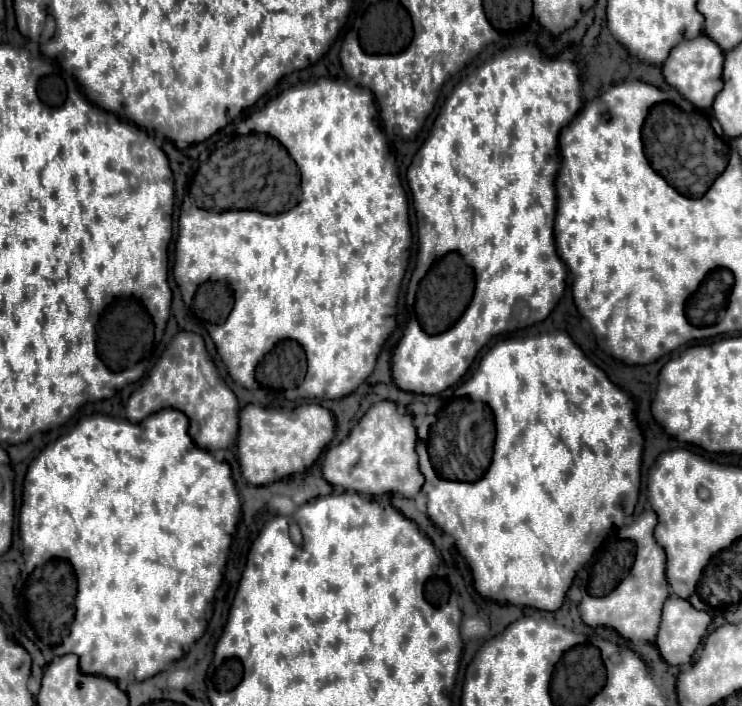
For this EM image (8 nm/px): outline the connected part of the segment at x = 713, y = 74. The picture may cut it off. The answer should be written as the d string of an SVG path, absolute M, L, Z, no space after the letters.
M699 34L697 38L685 40L671 50L669 58L663 64L663 76L689 102L693 102L701 110L707 110L711 108L713 98L721 92L723 86L723 62L725 52L717 46L717 42L713 42L707 34Z

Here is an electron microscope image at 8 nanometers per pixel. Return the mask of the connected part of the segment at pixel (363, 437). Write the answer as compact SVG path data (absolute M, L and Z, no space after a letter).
M391 400L375 402L351 434L341 444L327 450L323 460L323 478L333 486L343 486L345 490L361 492L363 496L377 498L387 492L401 492L403 496L413 498L425 482L419 470L415 442L417 430L413 416L399 414L397 404Z

